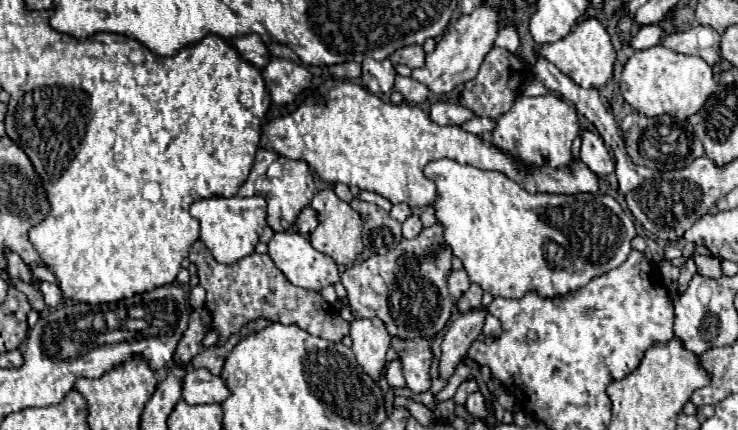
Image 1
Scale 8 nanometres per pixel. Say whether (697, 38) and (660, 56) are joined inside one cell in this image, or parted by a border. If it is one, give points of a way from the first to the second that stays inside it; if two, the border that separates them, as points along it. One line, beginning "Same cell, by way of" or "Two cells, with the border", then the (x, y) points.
Two cells, with the border (659, 44), (676, 53), (701, 57), (708, 65), (712, 66)

